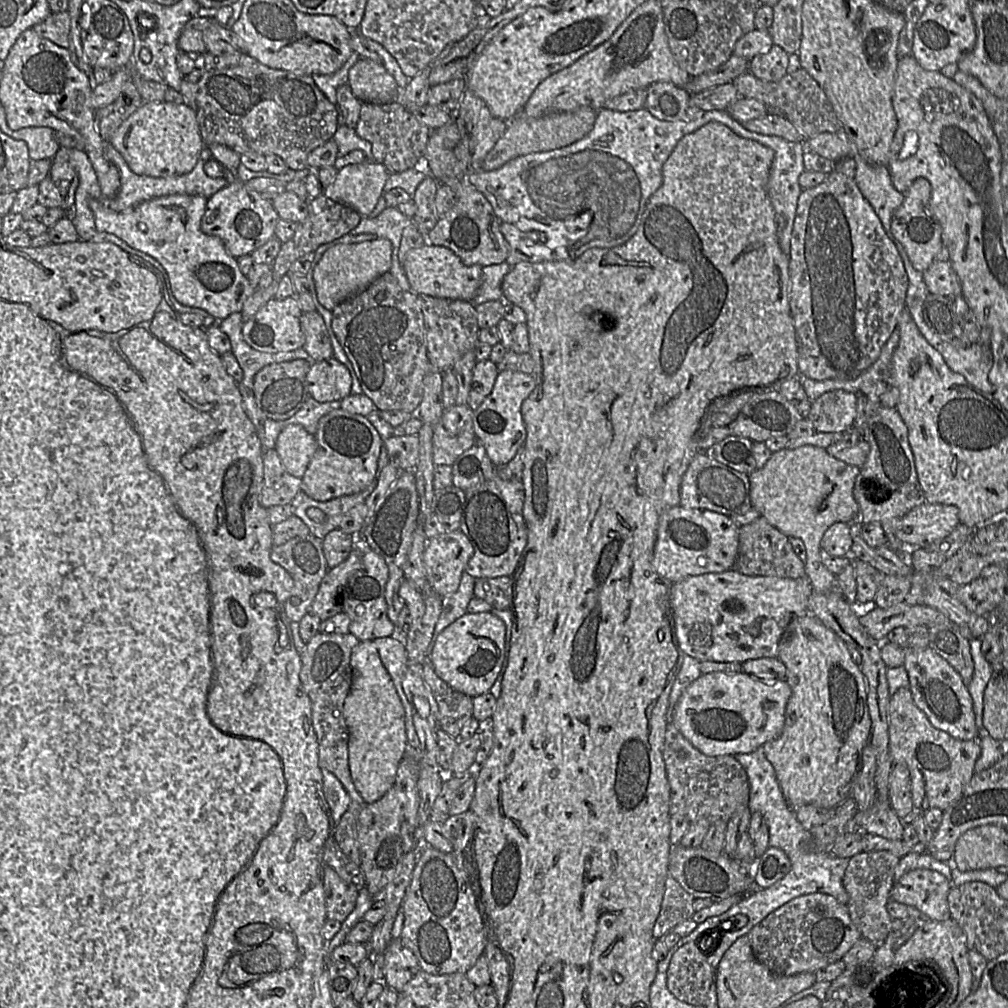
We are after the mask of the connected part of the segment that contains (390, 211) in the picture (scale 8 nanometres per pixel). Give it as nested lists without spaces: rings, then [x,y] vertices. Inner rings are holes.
[[[386,207],[376,217],[363,218],[349,234],[374,234],[391,241],[393,249],[399,251],[403,230],[411,221],[412,218],[401,213],[397,207]]]

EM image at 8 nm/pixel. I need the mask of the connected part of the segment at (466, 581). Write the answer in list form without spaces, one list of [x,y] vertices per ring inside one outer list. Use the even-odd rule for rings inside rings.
[[[464,572],[458,589],[443,597],[442,612],[435,625],[433,642],[448,625],[468,612],[467,606],[474,597],[474,586],[476,581],[476,578]]]

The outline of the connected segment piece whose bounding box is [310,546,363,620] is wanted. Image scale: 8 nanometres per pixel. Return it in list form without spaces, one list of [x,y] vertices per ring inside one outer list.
[[[355,546],[339,565],[329,568],[311,604],[310,612],[321,620],[343,612],[341,595],[350,576],[361,566],[362,553]]]

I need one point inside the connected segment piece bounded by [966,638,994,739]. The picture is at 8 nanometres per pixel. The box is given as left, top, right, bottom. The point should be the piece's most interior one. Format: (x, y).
(983, 672)

